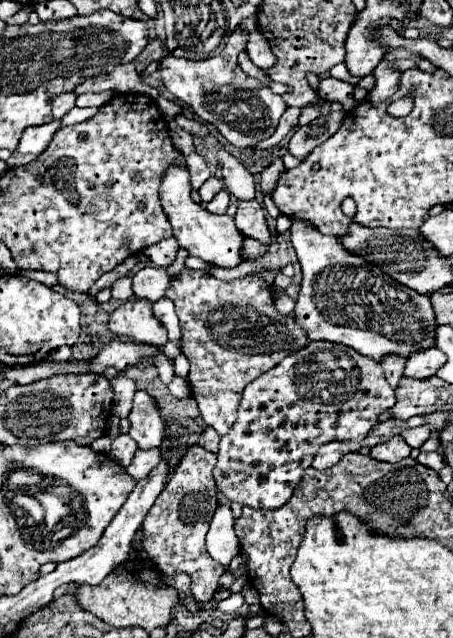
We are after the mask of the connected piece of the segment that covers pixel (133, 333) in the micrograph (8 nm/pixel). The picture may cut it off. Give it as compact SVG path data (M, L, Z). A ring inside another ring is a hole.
M145 298L123 302L111 314L109 330L113 334L129 336L135 342L145 342L155 346L163 346L169 340L165 326L153 314L153 304Z

